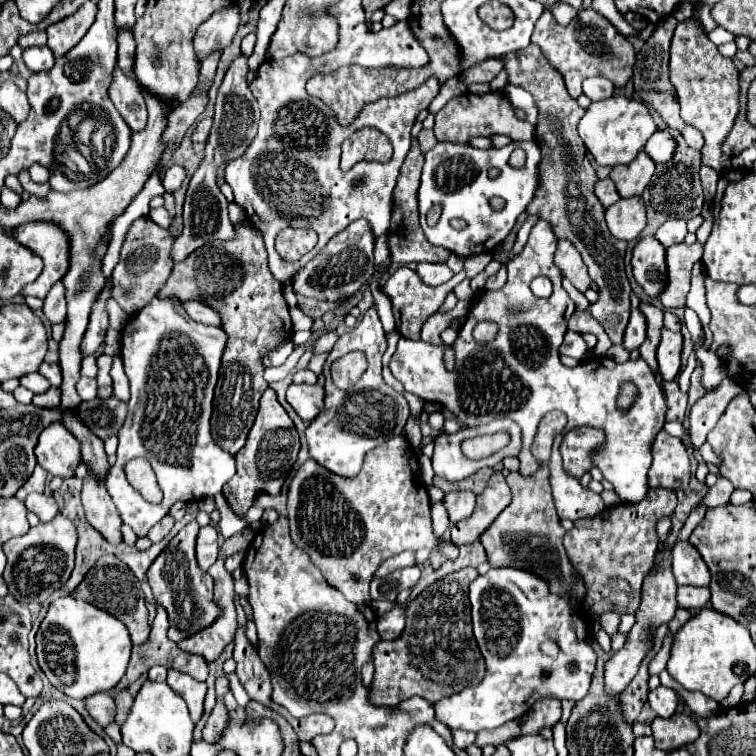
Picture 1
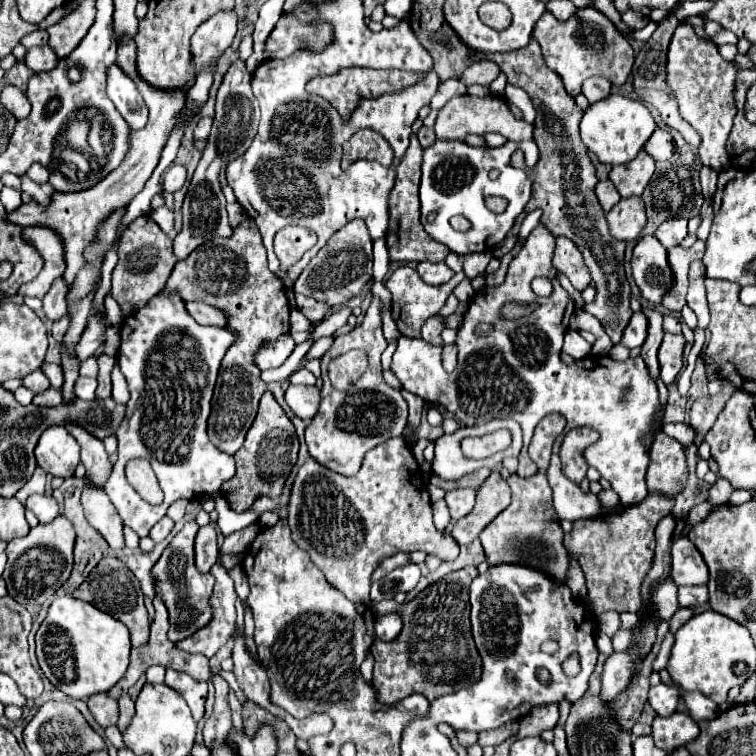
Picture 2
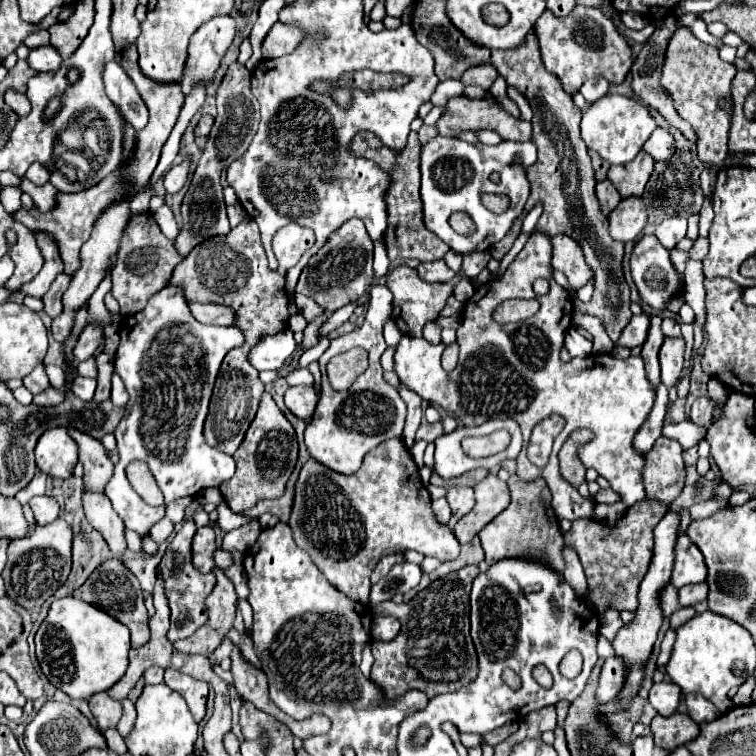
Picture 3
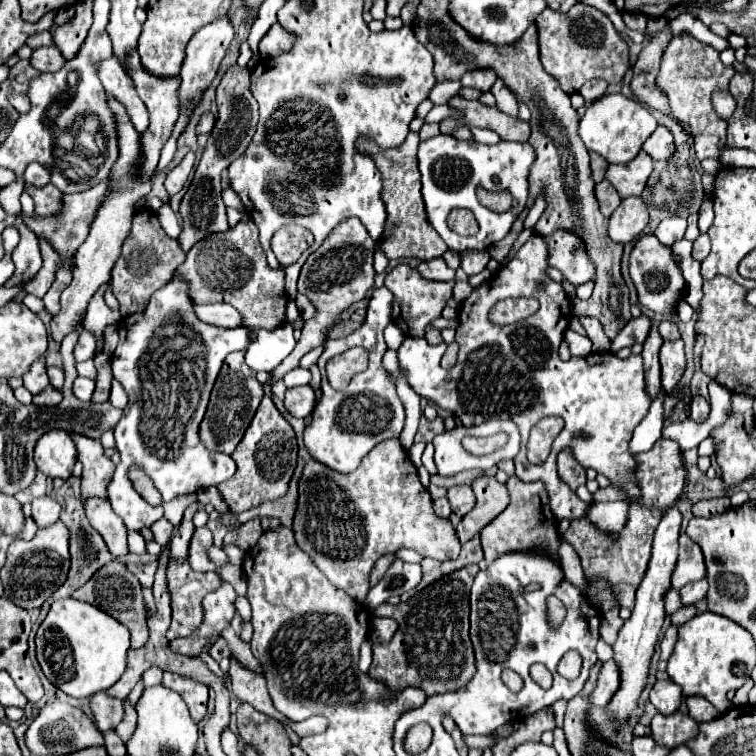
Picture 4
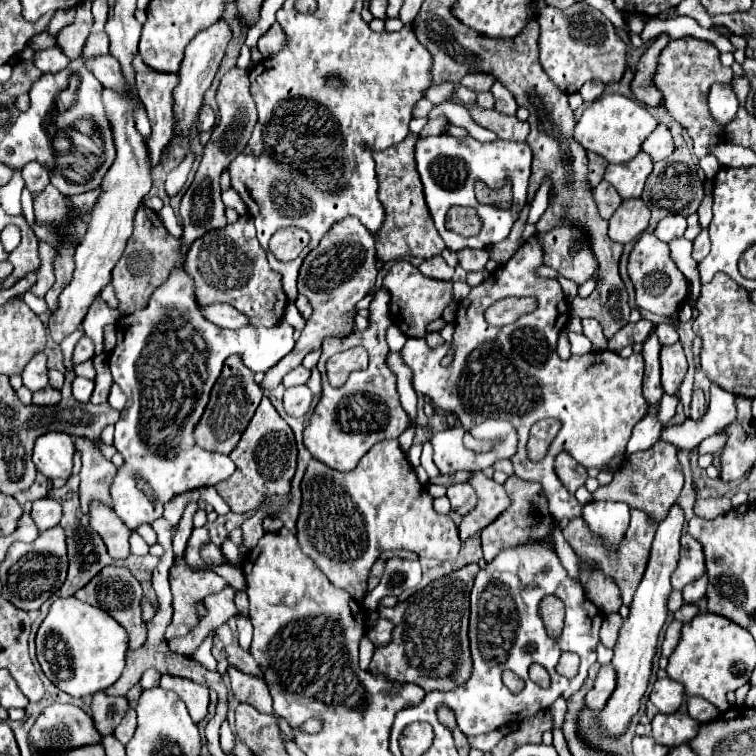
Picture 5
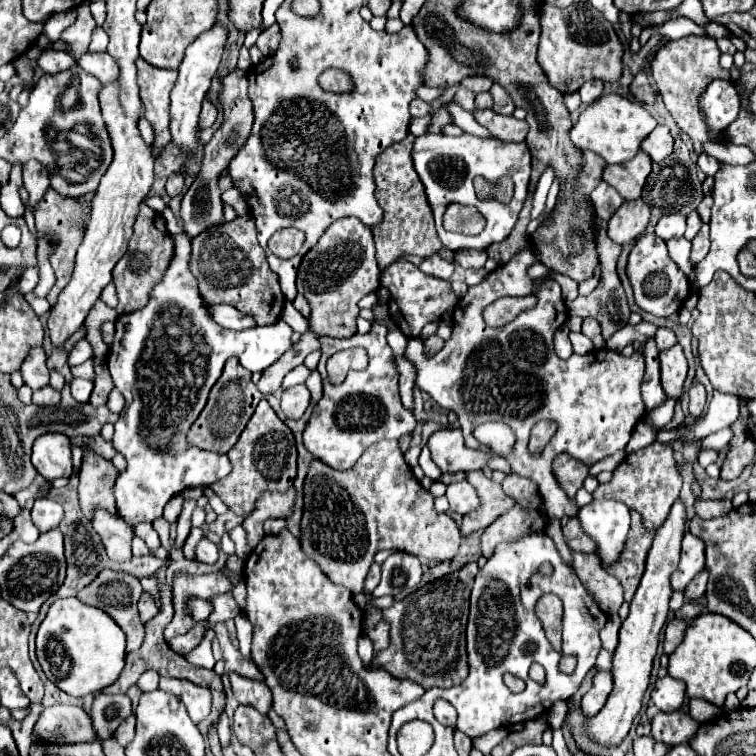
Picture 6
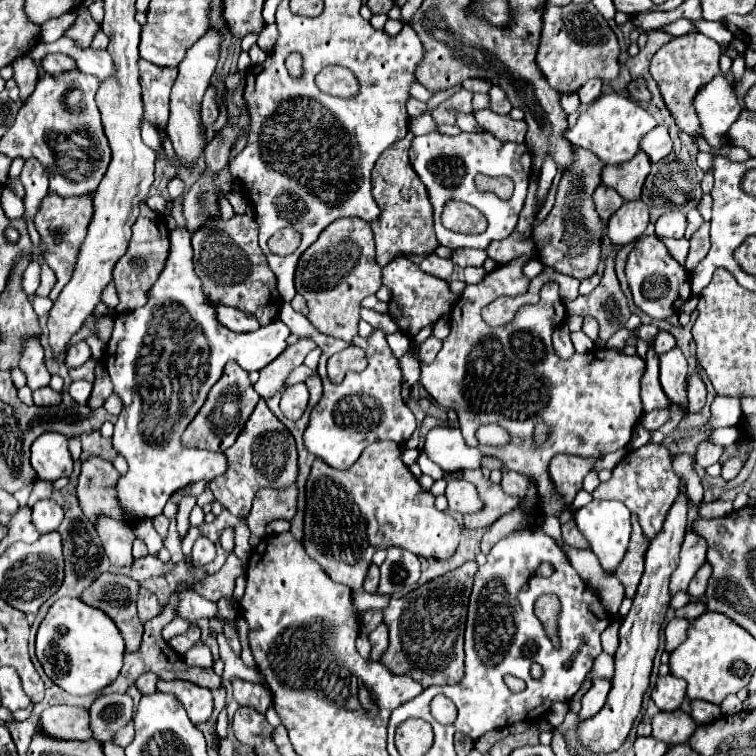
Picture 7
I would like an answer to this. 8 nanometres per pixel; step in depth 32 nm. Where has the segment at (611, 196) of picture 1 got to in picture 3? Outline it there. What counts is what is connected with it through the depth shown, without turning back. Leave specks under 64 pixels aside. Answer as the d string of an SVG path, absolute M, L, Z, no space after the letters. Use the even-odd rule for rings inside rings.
M602 180L596 184L596 196L600 200L600 208L604 214L610 214L618 206L618 202L622 200L618 190L612 186L610 180Z

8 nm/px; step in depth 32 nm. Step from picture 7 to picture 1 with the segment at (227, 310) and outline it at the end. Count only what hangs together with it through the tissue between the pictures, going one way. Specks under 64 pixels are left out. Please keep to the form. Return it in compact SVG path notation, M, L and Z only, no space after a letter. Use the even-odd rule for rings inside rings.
M186 300L182 302L182 308L188 312L190 318L202 322L202 324L212 324L212 326L220 326L220 316L210 310L210 306L206 306L204 302L198 300Z

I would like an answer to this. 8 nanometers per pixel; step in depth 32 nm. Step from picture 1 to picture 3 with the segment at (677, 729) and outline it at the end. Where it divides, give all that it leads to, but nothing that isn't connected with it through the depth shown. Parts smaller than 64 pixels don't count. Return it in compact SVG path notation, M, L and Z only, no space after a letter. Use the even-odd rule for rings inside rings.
M674 712L672 716L656 716L652 720L652 736L656 746L664 750L674 750L698 736L698 724L688 716Z

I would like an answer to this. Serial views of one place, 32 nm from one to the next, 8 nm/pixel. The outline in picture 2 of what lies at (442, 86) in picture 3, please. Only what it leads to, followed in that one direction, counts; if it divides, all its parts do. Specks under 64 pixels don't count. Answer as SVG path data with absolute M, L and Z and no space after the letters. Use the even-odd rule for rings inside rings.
M458 78L446 80L446 82L442 82L442 84L438 86L438 92L436 92L436 96L432 98L430 108L432 108L432 110L440 110L450 98L460 96L460 94L466 94L466 86L464 86Z

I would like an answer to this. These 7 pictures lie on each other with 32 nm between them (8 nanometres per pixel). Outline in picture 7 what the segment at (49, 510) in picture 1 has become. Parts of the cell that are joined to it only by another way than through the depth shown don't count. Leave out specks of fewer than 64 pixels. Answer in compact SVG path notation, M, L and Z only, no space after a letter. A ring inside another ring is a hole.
M38 500L32 506L32 522L40 534L58 530L62 518L64 518L64 510L54 500Z

